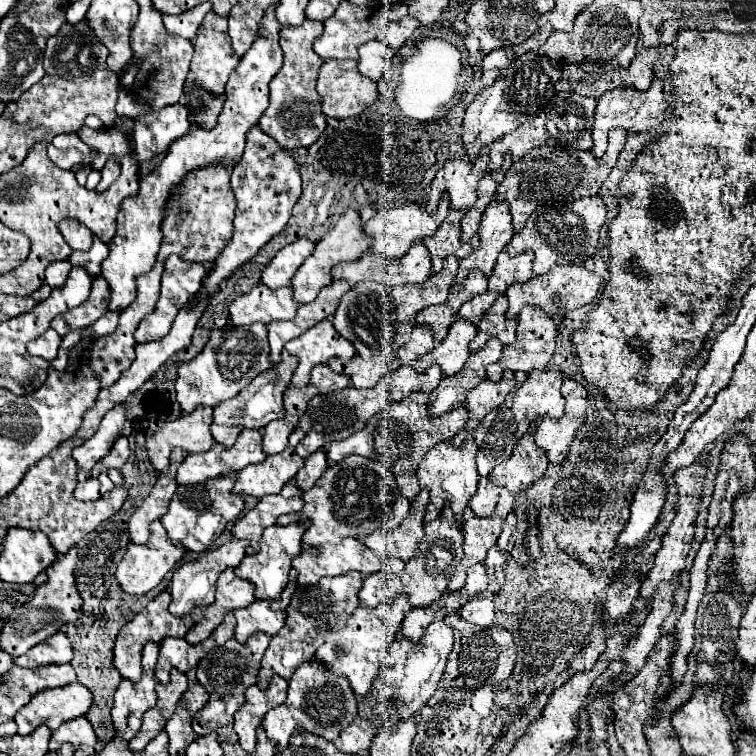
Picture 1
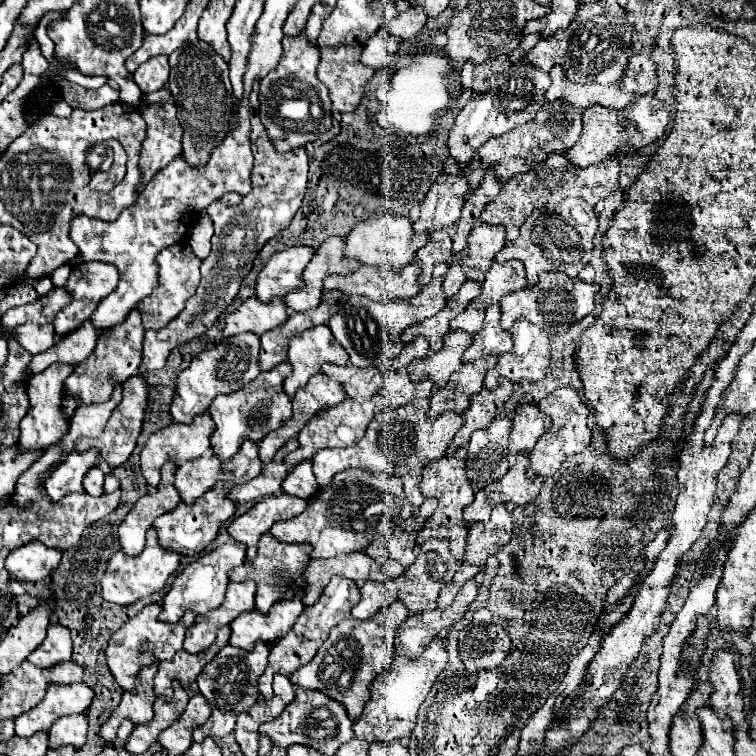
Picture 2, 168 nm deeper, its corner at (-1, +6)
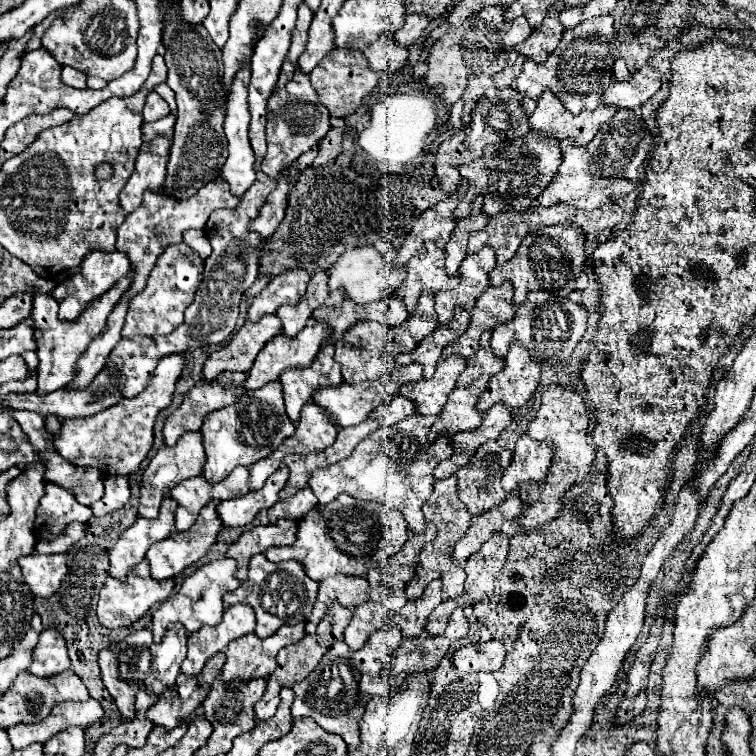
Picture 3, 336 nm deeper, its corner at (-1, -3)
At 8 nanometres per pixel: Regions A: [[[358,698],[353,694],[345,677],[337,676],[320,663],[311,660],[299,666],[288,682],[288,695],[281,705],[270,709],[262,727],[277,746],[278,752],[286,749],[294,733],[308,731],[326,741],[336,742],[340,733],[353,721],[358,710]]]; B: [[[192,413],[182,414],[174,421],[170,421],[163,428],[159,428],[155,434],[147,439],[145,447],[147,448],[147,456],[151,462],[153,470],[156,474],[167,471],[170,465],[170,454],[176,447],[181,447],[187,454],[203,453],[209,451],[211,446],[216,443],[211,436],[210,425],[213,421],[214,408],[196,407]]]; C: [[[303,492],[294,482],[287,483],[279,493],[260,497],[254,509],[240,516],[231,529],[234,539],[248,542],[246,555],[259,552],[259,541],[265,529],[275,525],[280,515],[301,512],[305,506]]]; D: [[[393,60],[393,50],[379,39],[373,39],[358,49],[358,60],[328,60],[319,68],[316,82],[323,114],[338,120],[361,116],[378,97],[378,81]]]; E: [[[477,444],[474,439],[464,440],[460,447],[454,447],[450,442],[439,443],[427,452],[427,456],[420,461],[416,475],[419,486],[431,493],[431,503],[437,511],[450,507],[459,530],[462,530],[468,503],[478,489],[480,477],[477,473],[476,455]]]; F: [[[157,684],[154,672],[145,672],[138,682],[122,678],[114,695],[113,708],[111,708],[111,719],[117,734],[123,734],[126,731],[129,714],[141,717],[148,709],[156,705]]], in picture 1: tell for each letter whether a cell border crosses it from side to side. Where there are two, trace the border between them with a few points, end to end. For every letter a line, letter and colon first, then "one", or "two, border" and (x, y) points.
A: one
B: one
C: one
D: two, border (358, 60), (358, 70), (364, 76), (377, 82)
E: one
F: one

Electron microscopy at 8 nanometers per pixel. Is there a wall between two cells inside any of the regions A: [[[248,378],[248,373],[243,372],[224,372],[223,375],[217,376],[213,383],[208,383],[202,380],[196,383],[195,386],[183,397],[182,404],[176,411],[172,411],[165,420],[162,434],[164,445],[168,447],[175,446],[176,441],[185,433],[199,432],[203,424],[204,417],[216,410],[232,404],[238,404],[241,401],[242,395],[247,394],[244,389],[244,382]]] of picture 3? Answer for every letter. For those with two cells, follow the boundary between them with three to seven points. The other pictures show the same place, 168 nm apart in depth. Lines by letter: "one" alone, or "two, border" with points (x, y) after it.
A: one

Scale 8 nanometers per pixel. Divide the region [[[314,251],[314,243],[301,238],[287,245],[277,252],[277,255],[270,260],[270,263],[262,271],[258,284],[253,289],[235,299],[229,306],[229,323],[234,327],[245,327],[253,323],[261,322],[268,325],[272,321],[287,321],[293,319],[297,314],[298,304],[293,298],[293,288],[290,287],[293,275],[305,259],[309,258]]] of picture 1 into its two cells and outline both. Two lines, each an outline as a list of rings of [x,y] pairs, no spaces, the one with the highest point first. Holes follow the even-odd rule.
[[[305,238],[280,249],[262,271],[259,282],[272,290],[290,287],[293,275],[313,251],[314,243]]]
[[[258,282],[253,289],[235,299],[229,306],[229,323],[234,327],[245,327],[261,322],[287,321],[297,314],[298,304],[293,298],[293,288],[277,290]]]

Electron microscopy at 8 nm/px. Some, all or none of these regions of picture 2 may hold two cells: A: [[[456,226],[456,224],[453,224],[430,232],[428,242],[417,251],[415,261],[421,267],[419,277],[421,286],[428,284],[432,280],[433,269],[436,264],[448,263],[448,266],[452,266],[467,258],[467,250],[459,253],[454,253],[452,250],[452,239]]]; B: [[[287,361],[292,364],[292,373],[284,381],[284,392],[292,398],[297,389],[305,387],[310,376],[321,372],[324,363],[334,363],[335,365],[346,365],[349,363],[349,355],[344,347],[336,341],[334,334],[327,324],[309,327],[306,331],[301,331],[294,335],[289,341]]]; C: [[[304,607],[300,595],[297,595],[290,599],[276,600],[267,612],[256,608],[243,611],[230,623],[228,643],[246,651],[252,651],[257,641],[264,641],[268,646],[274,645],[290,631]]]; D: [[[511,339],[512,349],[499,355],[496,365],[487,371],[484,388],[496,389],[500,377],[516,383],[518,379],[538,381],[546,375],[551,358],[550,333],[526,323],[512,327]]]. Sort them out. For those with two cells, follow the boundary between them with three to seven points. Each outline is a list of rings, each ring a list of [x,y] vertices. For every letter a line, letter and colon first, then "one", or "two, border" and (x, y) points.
A: one
B: one
C: one
D: one

